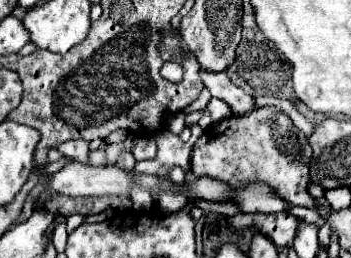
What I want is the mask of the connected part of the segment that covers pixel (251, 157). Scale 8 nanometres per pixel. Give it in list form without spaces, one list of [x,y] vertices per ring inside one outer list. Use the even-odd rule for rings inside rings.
[[[257,107],[241,117],[223,119],[205,129],[191,153],[191,171],[197,177],[215,177],[229,187],[265,183],[281,199],[315,209],[315,199],[307,193],[309,183],[309,143],[307,137],[275,107]]]

